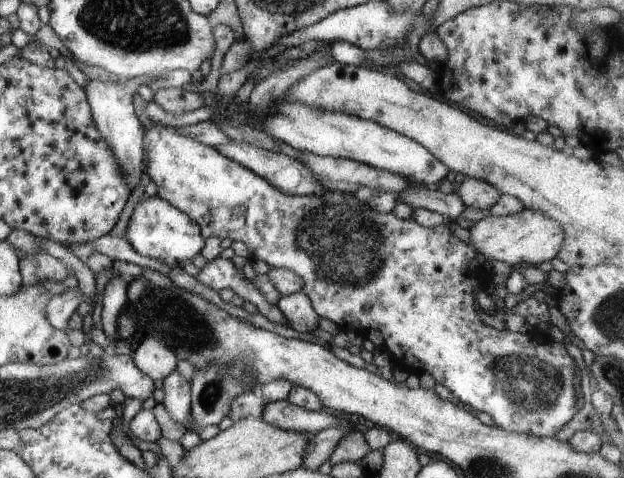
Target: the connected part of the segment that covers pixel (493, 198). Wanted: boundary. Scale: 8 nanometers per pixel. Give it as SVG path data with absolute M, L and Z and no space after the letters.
M467 177L458 185L457 190L464 204L477 210L490 210L501 196L501 192L491 184Z

